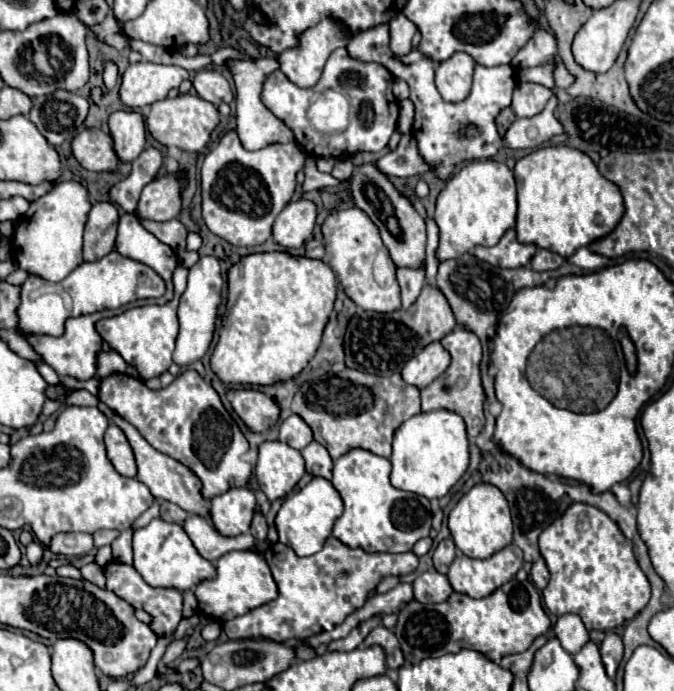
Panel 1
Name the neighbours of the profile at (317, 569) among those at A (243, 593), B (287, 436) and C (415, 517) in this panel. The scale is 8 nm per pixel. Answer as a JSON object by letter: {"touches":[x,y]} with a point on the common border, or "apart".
{"A":{"touches":[264,603]},"B":"apart","C":{"touches":[365,550]}}

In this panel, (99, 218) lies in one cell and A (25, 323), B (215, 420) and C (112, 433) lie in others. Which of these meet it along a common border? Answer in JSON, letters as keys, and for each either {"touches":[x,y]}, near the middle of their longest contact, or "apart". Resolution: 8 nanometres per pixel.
{"A":{"touches":[100,257]},"B":"apart","C":"apart"}

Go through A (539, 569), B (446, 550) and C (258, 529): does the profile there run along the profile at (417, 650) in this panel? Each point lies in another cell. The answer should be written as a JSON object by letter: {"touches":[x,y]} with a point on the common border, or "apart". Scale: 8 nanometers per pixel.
{"A":{"touches":[535,584]},"B":"apart","C":"apart"}

